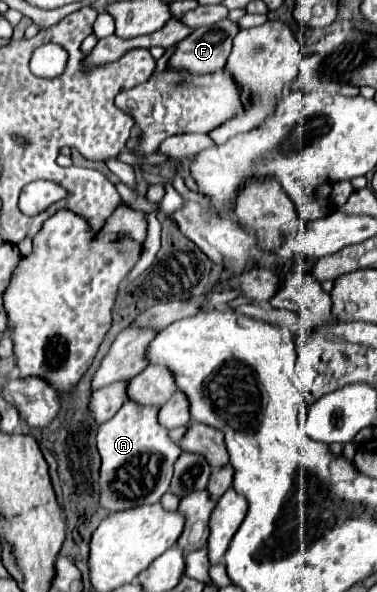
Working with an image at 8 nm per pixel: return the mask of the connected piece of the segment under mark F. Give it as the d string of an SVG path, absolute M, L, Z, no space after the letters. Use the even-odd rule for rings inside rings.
M219 20L217 24L193 30L177 44L169 68L187 68L189 72L215 72L223 68L237 32L239 26L231 20Z

